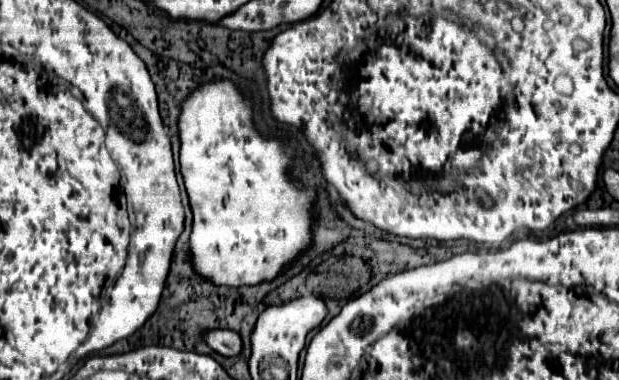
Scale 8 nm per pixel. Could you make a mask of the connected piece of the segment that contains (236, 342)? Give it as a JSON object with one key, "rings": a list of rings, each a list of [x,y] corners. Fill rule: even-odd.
{"rings":[[[207,330],[203,342],[221,356],[235,356],[241,352],[241,338],[233,330]]]}

